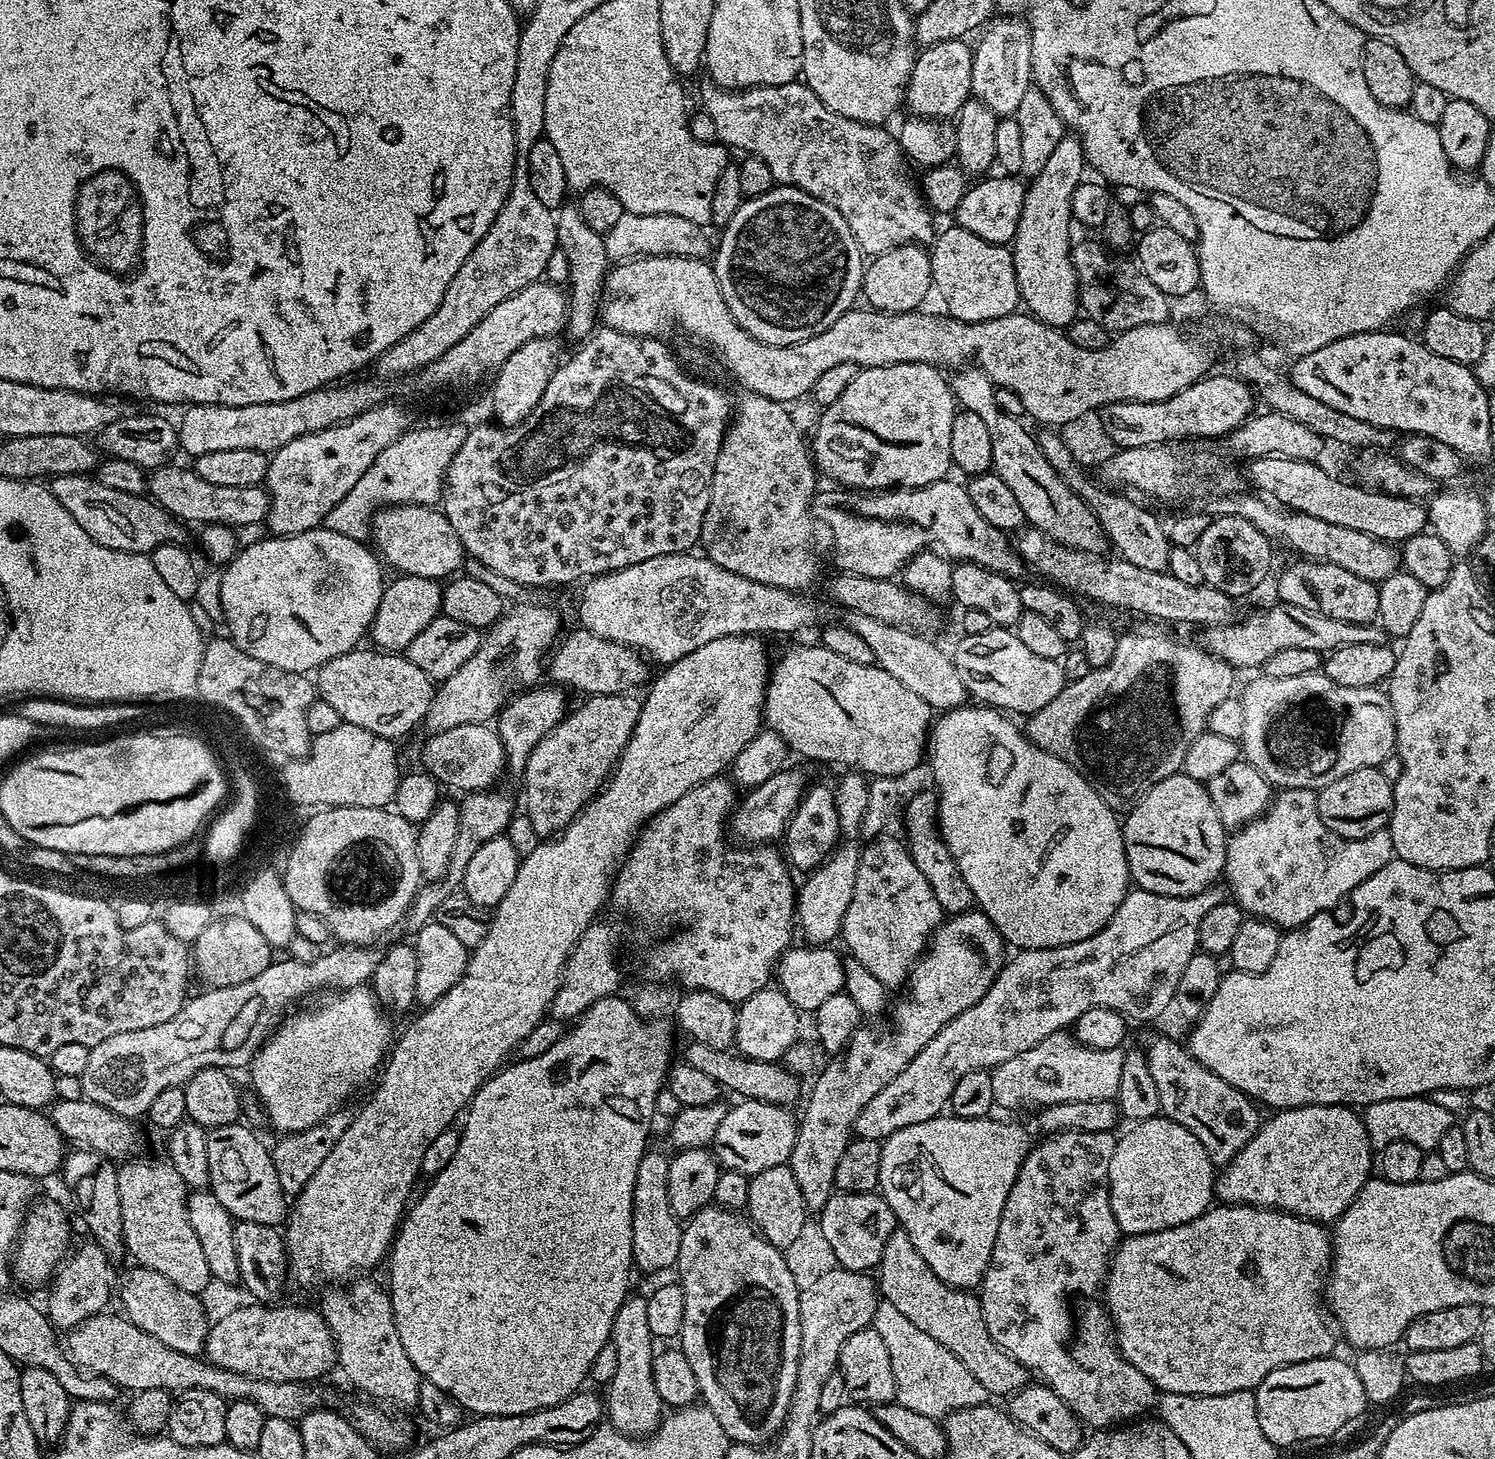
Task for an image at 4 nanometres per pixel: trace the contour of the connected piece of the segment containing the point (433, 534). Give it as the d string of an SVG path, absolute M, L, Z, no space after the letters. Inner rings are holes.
M396 504L381 508L372 517L370 540L383 563L393 564L395 571L405 576L443 581L466 564L466 553L458 534L454 534L454 526L436 506Z

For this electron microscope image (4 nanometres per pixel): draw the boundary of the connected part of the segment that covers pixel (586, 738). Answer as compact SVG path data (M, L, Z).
M632 694L587 697L585 704L577 708L575 705L564 720L534 746L522 773L522 812L529 816L530 826L538 837L548 838L561 832L604 787L640 717L641 701L634 697Z

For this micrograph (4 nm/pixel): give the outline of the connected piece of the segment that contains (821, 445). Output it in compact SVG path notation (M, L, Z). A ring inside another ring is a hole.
M887 364L859 369L854 382L846 386L838 402L819 413L816 437L810 440L814 467L821 477L829 476L836 483L833 485L844 490L879 492L938 482L954 468L950 454L950 426L954 426L957 411L949 377L932 364Z

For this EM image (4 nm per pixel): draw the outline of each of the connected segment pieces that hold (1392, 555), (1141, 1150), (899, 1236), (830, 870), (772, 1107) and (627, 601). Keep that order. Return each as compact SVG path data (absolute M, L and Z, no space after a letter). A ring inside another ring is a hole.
M1243 491L1233 492L1230 496L1218 496L1209 499L1206 511L1209 517L1233 516L1246 518L1246 522L1254 522L1262 534L1277 545L1285 544L1306 560L1319 560L1325 564L1342 566L1342 570L1350 570L1350 574L1358 574L1358 578L1366 578L1379 582L1390 578L1390 574L1401 571L1402 552L1395 544L1387 544L1385 540L1374 538L1370 534L1362 534L1362 530L1346 530L1346 526L1334 526L1334 522L1322 522L1322 518L1310 518L1310 514L1295 512L1285 508L1260 494L1244 496Z
M1161 1114L1133 1123L1129 1128L1132 1129L1124 1137L1121 1135L1117 1139L1108 1175L1110 1206L1121 1233L1141 1236L1147 1232L1161 1232L1174 1226L1182 1226L1213 1207L1218 1172L1202 1142L1198 1142L1198 1138L1194 1138L1194 1134L1186 1130L1186 1126L1178 1126L1178 1122Z
M903 1230L890 1234L890 1242L886 1242L886 1250L882 1250L882 1258L878 1269L878 1291L883 1299L895 1306L903 1316L910 1318L918 1330L930 1334L934 1342L942 1342L978 1382L993 1397L1011 1397L1013 1392L1020 1391L1029 1383L1028 1369L1020 1365L1010 1354L1006 1354L990 1338L986 1330L986 1322L982 1318L980 1301L971 1291L952 1288L930 1266L926 1266L926 1258L914 1250L914 1242Z
M848 838L841 839L836 849L803 877L804 885L799 885L796 894L796 919L799 931L804 931L809 945L828 946L835 936L837 939L841 935L850 898L854 898L854 878L858 874L861 851L859 843L856 845Z
M746 1099L736 1103L740 1104L733 1103L729 1107L710 1145L710 1151L720 1163L721 1169L733 1168L751 1178L762 1170L770 1170L770 1166L787 1164L790 1150L794 1150L797 1117L792 1117L788 1113L791 1111L782 1104Z
M691 551L662 554L658 558L646 558L646 562L638 562L634 566L619 568L616 572L593 576L581 587L584 589L576 604L579 627L594 636L630 646L649 661L657 660L660 666L667 666L678 662L678 658L686 658L686 654L694 654L698 646L706 646L706 642L714 642L714 638L754 636L764 632L777 632L784 636L787 632L819 629L829 623L827 603L819 604L811 600L808 594L790 592L742 578L742 574L734 574L718 566L703 554L692 555L696 554Z

